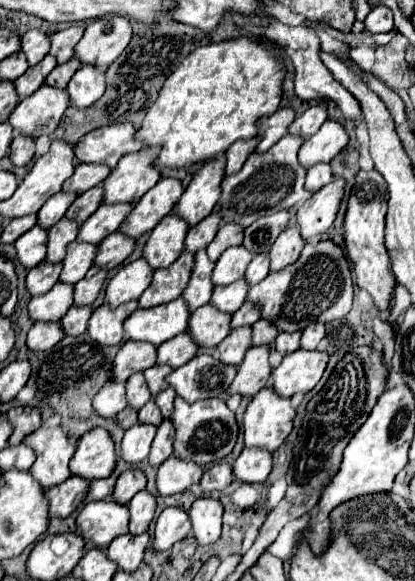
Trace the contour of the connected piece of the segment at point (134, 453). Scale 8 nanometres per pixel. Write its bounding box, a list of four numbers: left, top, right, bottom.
[121,424,155,464]

